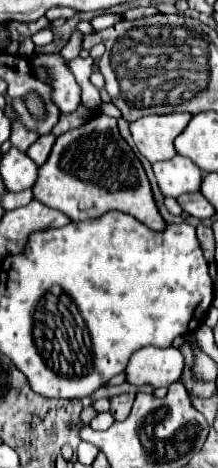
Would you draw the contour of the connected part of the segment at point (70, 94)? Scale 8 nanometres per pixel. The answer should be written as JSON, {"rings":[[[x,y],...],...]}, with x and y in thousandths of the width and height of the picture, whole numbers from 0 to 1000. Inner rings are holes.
{"rings":[[[161,113],[133,126],[142,143],[197,139],[206,147],[234,147],[234,186],[243,186],[243,216],[271,229],[280,241],[326,241],[372,220],[372,190],[335,165],[335,156],[307,143],[307,130],[280,122],[280,113]]]}

